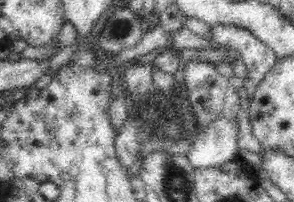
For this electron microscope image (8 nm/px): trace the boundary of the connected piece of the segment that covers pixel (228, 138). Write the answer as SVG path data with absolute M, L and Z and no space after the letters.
M219 116L213 122L210 122L205 128L199 129L196 138L190 145L186 157L190 165L195 169L211 168L219 166L224 162L234 160L238 154L237 133L238 123L236 117Z

